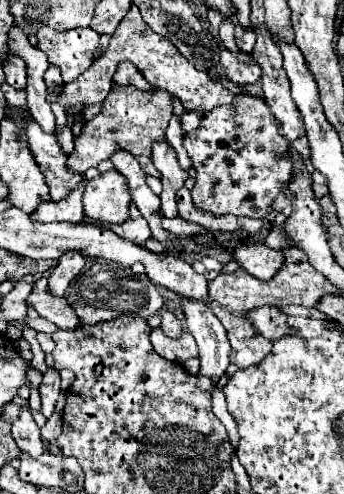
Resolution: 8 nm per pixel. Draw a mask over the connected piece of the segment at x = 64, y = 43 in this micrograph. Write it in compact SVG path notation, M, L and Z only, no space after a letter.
M50 28L38 30L38 48L48 54L50 64L60 66L62 80L72 82L86 72L94 62L98 48L98 32L92 28L74 28L56 32Z

